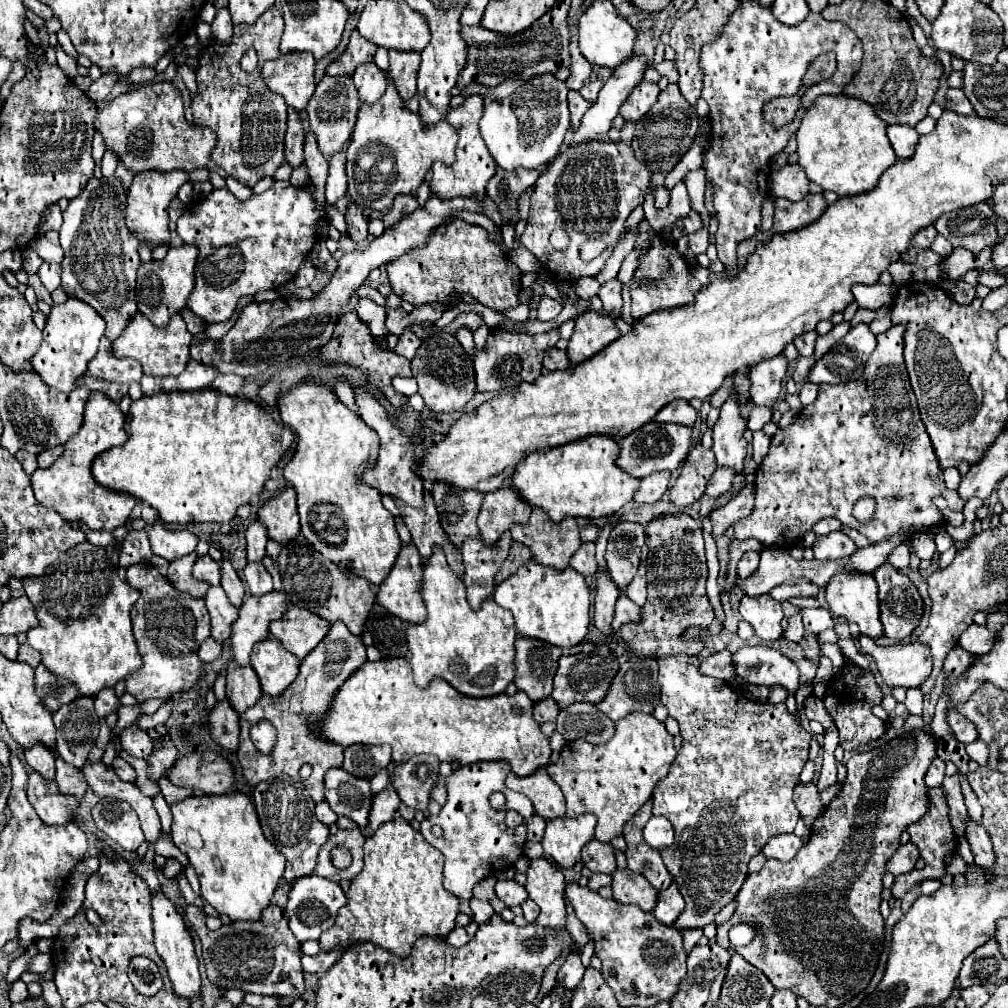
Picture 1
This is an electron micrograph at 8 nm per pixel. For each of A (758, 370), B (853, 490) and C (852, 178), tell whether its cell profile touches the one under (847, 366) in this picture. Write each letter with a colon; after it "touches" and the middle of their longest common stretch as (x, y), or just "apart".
A: apart
B: touches (862, 372)
C: apart

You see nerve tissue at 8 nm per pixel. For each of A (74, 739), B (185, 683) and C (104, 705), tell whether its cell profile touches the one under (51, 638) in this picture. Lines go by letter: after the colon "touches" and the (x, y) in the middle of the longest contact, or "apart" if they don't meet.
A: touches (86, 696)
B: touches (132, 630)
C: touches (102, 690)

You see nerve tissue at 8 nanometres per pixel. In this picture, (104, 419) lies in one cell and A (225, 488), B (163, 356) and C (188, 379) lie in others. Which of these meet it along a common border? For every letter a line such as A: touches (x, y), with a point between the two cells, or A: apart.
A: touches (104, 451)
B: apart
C: apart

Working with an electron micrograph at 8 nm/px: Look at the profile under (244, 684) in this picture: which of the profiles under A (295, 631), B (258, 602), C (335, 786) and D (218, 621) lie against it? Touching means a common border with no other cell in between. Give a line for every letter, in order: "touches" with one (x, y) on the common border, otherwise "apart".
A: apart
B: touches (239, 665)
C: apart
D: apart

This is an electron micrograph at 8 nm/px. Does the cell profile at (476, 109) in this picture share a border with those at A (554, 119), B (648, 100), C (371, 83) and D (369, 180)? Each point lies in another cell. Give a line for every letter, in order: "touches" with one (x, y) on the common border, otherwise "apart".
A: touches (482, 138)
B: apart
C: apart
D: touches (455, 149)

